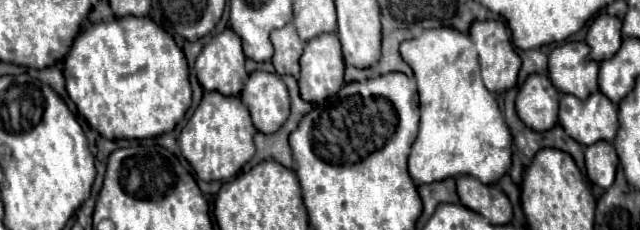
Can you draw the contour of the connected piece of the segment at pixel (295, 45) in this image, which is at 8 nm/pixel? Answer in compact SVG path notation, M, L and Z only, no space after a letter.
M288 23L286 27L274 31L270 35L270 39L272 39L272 45L274 45L272 63L276 67L276 73L278 75L292 75L292 77L298 79L298 73L300 73L298 61L300 61L304 43L300 41L296 27L292 23Z

